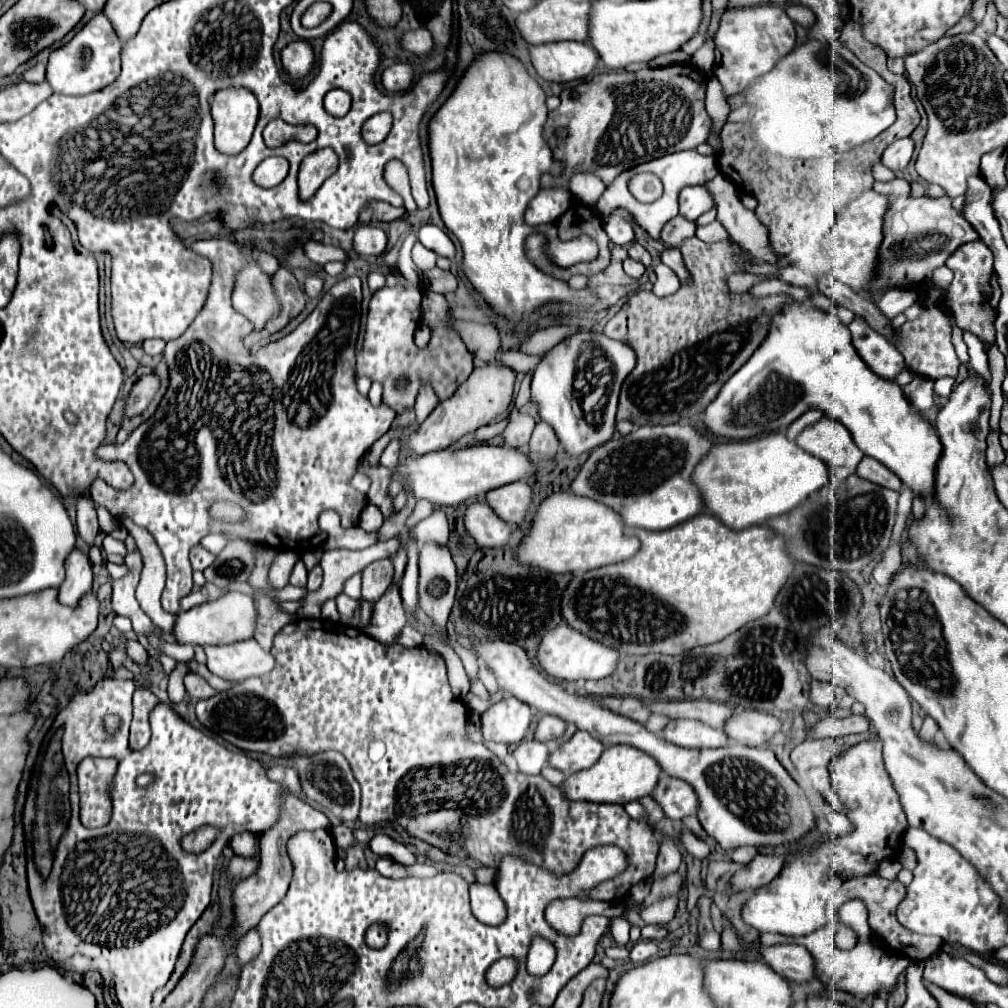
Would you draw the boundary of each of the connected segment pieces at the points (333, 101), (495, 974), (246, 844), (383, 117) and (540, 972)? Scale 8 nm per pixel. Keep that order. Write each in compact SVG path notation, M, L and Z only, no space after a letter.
M331 90L324 97L324 108L331 116L345 116L351 108L351 96L345 90Z
M501 958L501 962L495 962L489 966L489 974L485 974L485 980L489 986L505 986L505 982L511 982L517 974L517 962L513 958Z
M250 832L235 835L230 842L234 853L243 857L255 857L259 848L259 836Z
M379 112L379 114L371 116L371 120L365 120L365 124L361 128L361 138L367 144L383 142L391 130L391 122L393 122L393 118L389 112Z
M537 938L531 944L529 956L527 956L526 968L529 974L534 976L543 976L546 971L546 966L551 966L552 961L555 961L556 950L552 944L543 938Z

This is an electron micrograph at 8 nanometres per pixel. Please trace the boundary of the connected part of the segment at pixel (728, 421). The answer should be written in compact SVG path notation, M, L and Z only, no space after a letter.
M789 302L773 316L765 344L707 406L703 422L717 436L747 440L787 428L801 416L801 402L805 410L819 408L831 420L839 420L851 432L859 450L895 472L903 484L909 484L913 494L925 500L933 496L935 464L941 456L935 428L911 412L911 404L897 382L877 378L867 370L851 344L849 328L835 314L821 308L807 310L803 304Z

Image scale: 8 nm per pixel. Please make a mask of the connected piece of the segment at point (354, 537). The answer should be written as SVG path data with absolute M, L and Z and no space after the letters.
M323 512L319 518L319 526L329 534L323 548L347 548L347 550L363 550L377 542L377 532L365 532L359 526L353 528L341 528L339 522L333 522L333 512Z

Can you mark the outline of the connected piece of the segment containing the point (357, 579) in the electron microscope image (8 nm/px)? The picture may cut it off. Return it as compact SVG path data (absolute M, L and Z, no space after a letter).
M357 573L349 578L344 585L343 593L352 599L361 601L361 573Z

